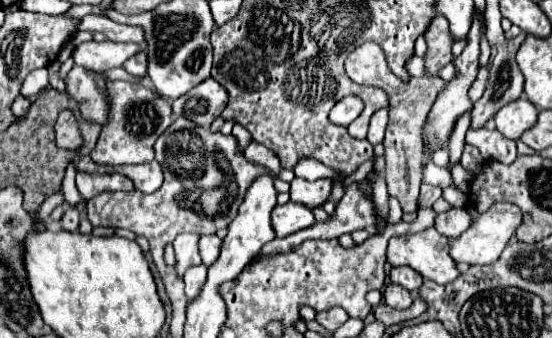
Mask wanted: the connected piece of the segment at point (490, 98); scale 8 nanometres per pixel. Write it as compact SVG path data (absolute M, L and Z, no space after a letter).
M525 32L499 46L495 58L491 60L485 94L481 96L481 100L475 102L471 110L471 128L483 128L487 120L491 120L507 102L521 98L523 74L515 62L515 54L523 40Z

